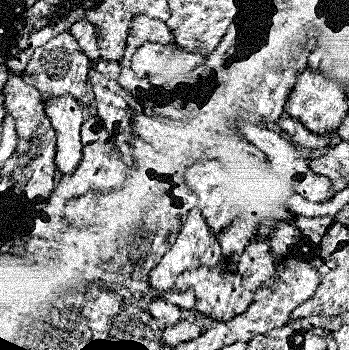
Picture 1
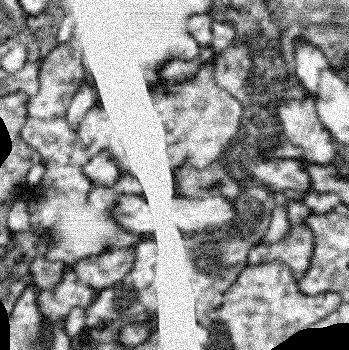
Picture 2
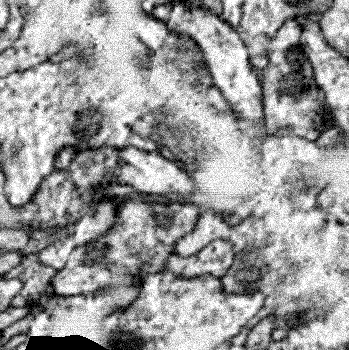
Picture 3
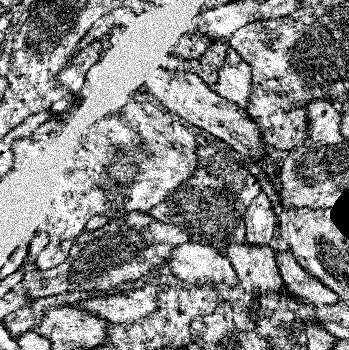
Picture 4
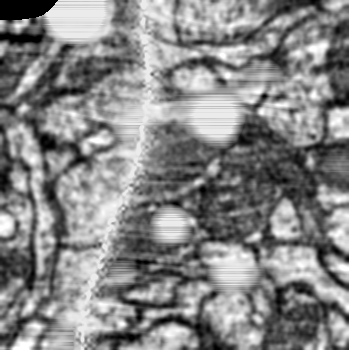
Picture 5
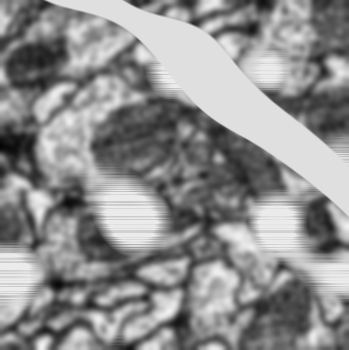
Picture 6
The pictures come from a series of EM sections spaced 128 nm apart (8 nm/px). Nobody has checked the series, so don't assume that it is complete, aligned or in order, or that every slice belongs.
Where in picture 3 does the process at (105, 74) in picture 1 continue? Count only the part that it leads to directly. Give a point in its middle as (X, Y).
(236, 211)

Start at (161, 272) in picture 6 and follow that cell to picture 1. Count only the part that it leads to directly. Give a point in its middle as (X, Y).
(320, 104)

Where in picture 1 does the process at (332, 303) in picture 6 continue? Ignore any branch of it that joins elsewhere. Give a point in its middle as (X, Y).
(84, 32)

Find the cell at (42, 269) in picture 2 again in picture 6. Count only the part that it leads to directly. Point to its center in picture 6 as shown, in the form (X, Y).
(44, 296)

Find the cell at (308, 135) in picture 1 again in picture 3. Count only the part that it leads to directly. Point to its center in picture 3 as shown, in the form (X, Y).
(7, 241)

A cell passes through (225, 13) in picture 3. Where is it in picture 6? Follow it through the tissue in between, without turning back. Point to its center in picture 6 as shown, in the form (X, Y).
(105, 137)

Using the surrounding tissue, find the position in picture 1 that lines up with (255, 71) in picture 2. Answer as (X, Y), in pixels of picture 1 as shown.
(133, 230)

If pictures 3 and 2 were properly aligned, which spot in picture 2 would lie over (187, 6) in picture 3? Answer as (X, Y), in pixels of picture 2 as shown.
(257, 51)

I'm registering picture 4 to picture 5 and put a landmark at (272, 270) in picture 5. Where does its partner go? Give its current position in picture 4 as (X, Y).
(252, 284)

